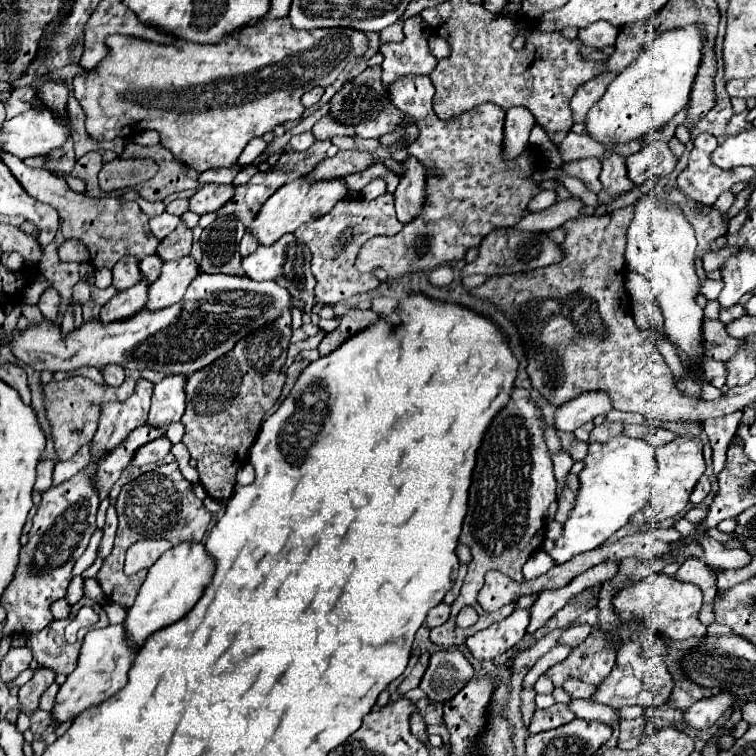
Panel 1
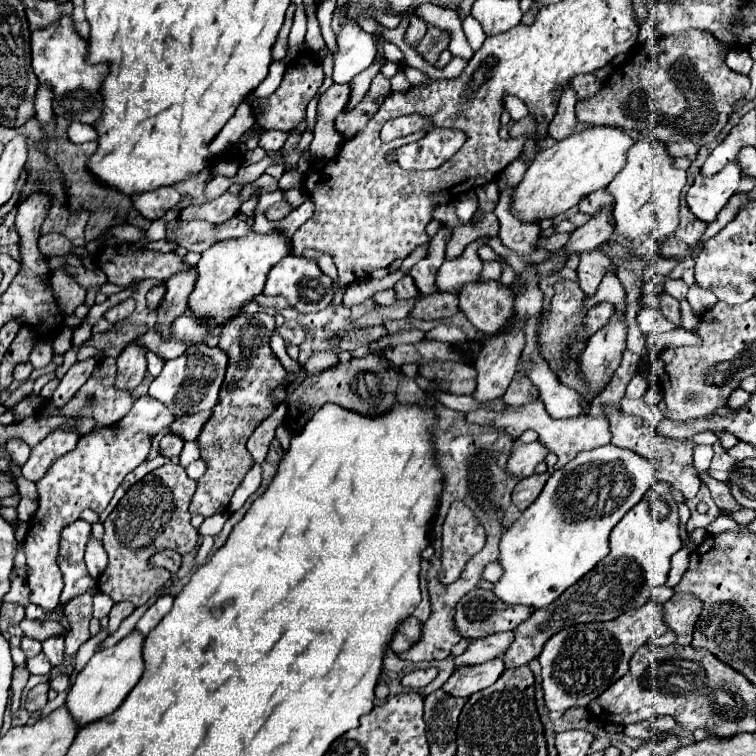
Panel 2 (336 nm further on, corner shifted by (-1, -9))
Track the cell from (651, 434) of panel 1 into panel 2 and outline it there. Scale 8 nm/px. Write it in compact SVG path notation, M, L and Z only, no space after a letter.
M704 472L704 474L700 474L700 478L702 478L702 482L706 482L706 484L708 484L710 494L712 494L712 500L716 502L716 506L718 506L720 510L728 510L728 512L736 512L736 510L740 510L740 504L736 504L734 496L730 494L728 484L724 484L724 482L718 482L718 480L710 478L706 472Z

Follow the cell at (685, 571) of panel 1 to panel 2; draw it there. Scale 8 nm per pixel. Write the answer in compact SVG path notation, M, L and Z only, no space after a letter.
M674 594L664 604L664 624L676 634L678 646L688 646L692 642L692 630L700 612L700 600L690 594Z

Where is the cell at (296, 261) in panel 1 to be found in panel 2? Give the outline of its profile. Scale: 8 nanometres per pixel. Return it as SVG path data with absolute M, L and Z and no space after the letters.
M288 254L284 256L276 266L270 268L268 278L266 278L266 296L284 296L300 314L310 314L310 312L320 312L332 302L332 278L326 276L316 260L308 260L302 256Z

